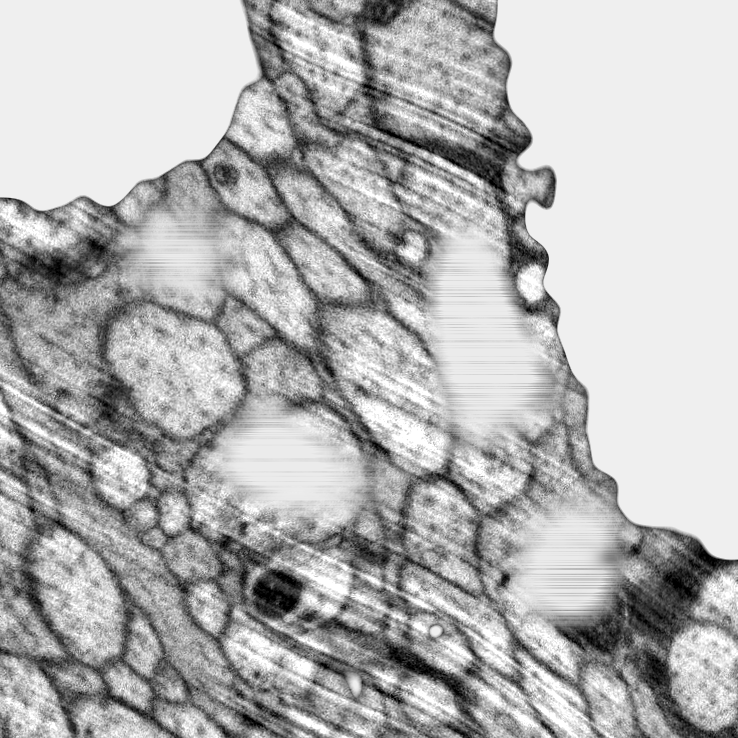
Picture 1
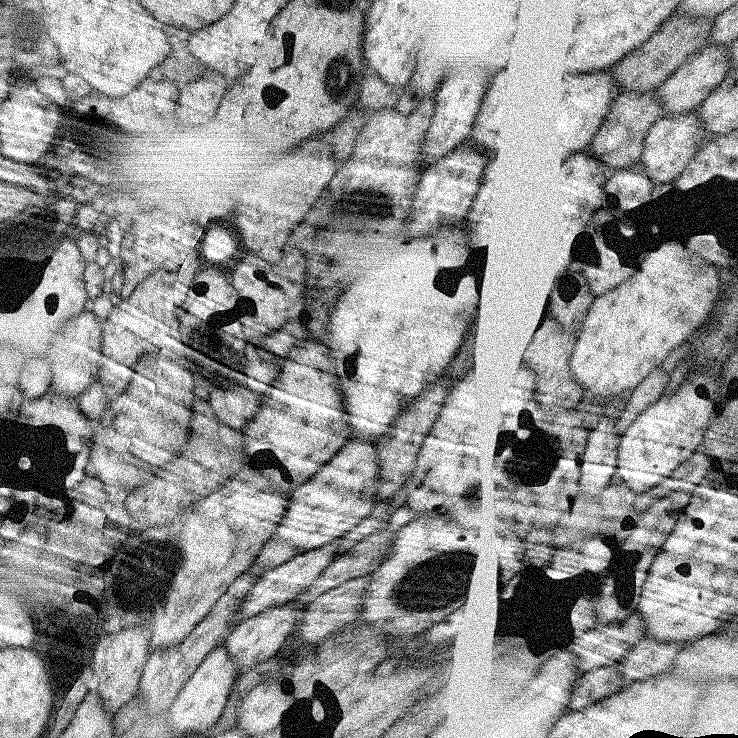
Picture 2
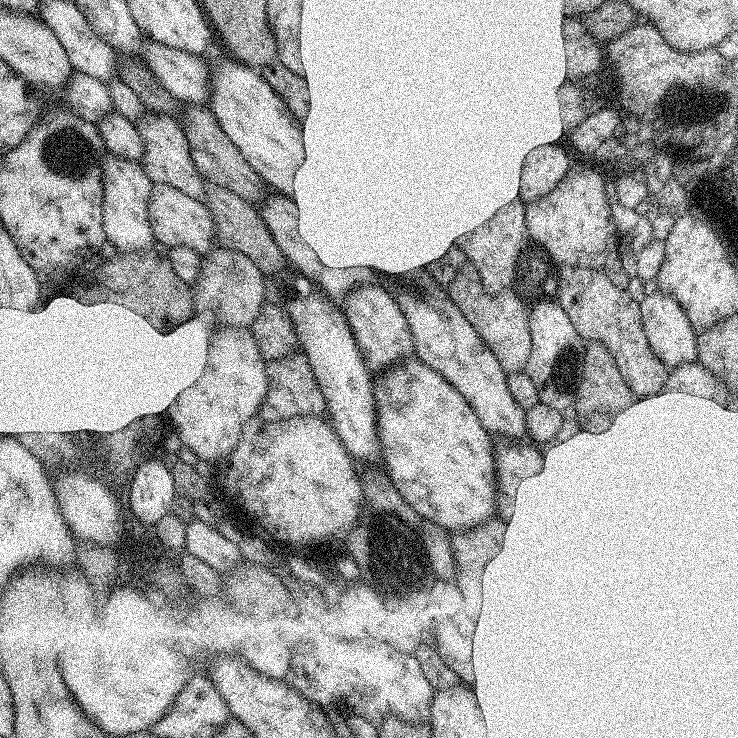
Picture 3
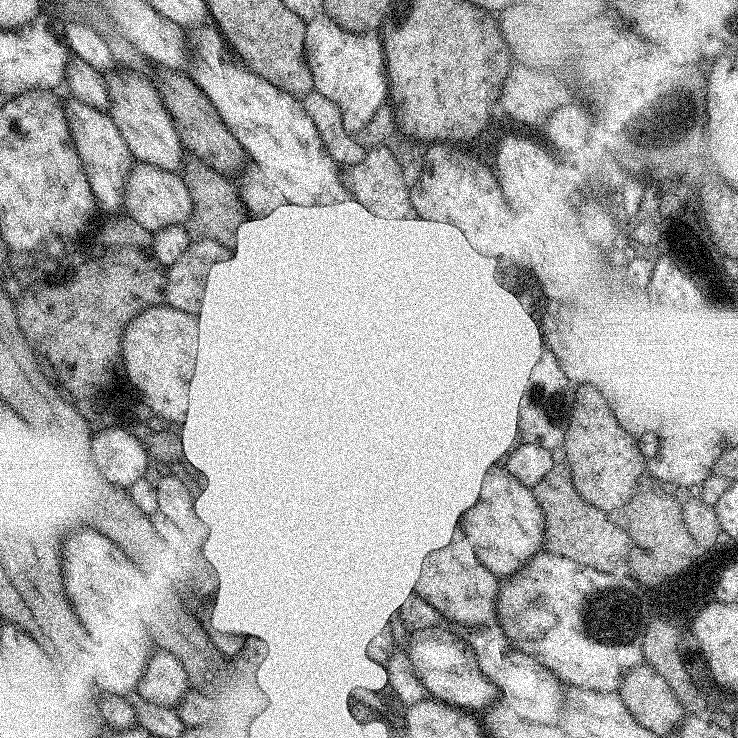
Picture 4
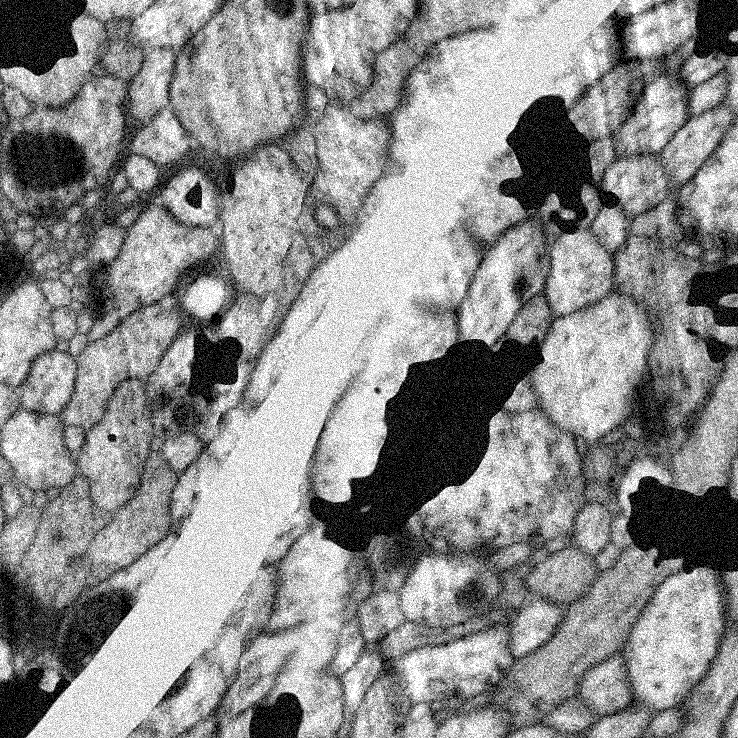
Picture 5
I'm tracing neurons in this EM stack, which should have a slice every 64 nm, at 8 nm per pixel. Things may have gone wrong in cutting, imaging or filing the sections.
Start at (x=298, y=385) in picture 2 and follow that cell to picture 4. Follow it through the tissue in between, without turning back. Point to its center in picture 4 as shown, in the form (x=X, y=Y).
(x=502, y=524)

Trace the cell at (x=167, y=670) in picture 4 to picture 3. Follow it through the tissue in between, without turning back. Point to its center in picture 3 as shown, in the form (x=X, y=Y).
(x=194, y=718)

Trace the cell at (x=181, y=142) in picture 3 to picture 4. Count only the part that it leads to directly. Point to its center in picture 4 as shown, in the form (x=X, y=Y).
(x=142, y=118)

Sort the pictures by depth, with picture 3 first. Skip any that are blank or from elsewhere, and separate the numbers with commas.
3, 4, 5, 1, 2

